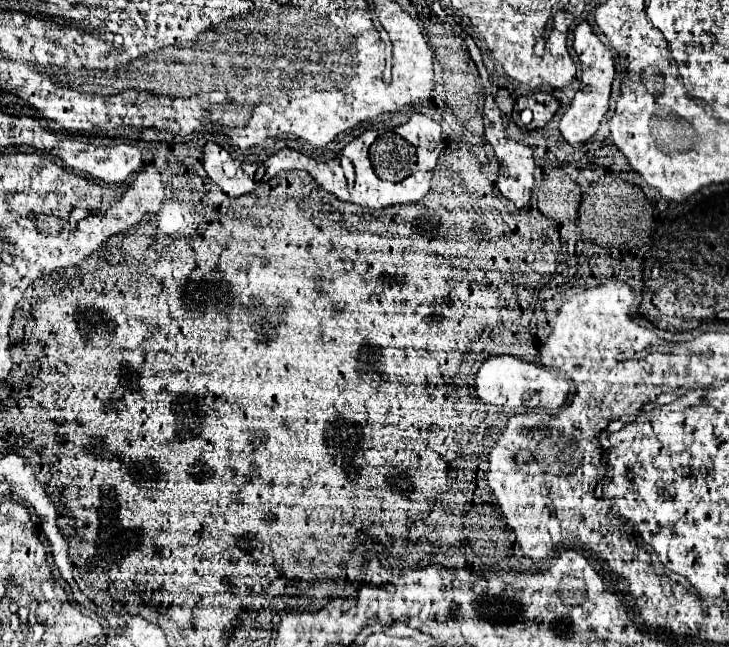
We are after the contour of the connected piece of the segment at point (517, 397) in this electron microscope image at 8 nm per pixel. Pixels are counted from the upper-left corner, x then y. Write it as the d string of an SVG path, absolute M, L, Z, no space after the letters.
M510 355L494 356L486 360L479 368L475 379L475 390L478 399L487 404L509 408L545 409L543 405L559 403L557 399L567 397L567 381L561 381L561 375L554 370L524 361Z

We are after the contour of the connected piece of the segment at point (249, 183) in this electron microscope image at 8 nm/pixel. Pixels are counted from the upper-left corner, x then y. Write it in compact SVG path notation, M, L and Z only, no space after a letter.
M227 155L221 161L213 161L211 163L211 171L209 177L229 195L231 198L237 198L239 195L251 193L257 187L255 181L255 171L257 171L257 163L245 163L245 161L237 161L231 155Z

